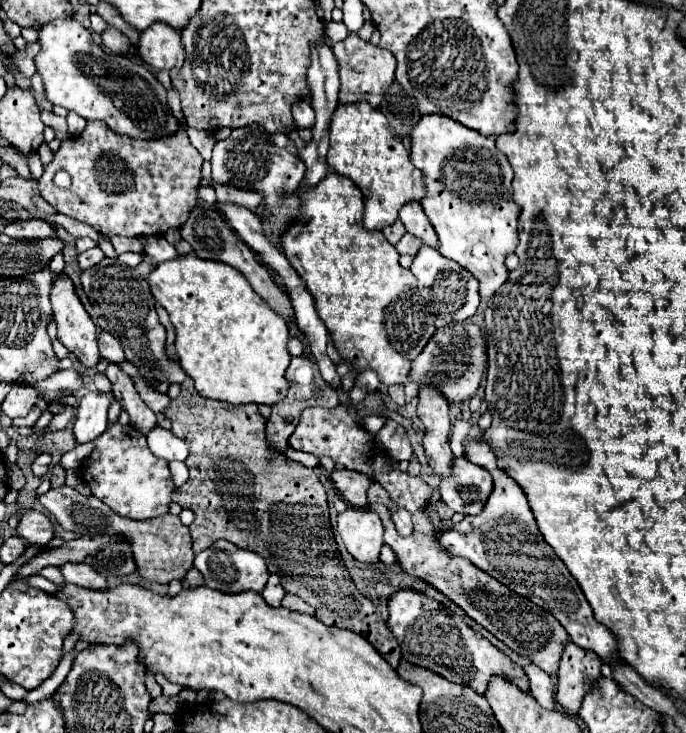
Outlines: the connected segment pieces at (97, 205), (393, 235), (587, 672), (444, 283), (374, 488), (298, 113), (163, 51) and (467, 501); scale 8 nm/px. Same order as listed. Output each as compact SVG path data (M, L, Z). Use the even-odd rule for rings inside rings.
M88 122L82 136L68 138L60 144L60 150L54 154L52 162L44 166L44 174L38 180L38 188L42 198L48 204L52 204L58 212L90 224L100 234L106 236L120 234L128 238L162 236L170 228L180 228L188 218L188 210L192 210L192 206L198 202L196 192L198 192L202 162L204 158L190 144L186 130L174 134L172 138L142 142L114 134L102 122ZM58 170L66 170L70 174L72 184L68 188L58 188L54 184L54 174Z
M396 220L392 226L384 228L382 232L384 232L384 236L386 236L386 240L388 240L390 244L396 244L396 242L404 236L404 232L406 232L406 230L404 230L404 224L402 224L400 220Z
M570 642L568 648L564 648L560 668L558 668L556 700L564 708L564 712L568 716L578 716L584 696L592 690L592 686L596 686L596 682L598 682L596 678L600 678L600 666L602 666L602 660L600 660L598 654L592 654L590 650L584 650L584 648L580 648L580 646L572 644L572 642Z
M422 246L418 250L418 254L414 256L414 262L412 262L410 270L418 278L418 290L420 290L422 298L426 300L428 310L440 322L456 324L456 322L464 322L466 318L476 314L476 308L480 304L478 282L466 268L462 268L460 264L444 258L436 248Z
M372 482L372 486L368 488L368 504L374 504L374 502L380 502L380 504L390 504L388 492L384 490L384 486L382 486L380 482Z
M296 100L292 104L292 116L296 122L296 128L312 128L314 122L314 110L308 100Z
M154 22L148 26L142 36L140 36L140 46L138 46L140 58L150 64L156 72L160 70L170 70L172 66L182 66L184 64L184 46L180 38L180 30L164 24L164 22Z
M454 458L452 478L442 480L440 484L442 500L454 512L462 512L466 516L480 514L492 490L494 490L492 474L466 458Z

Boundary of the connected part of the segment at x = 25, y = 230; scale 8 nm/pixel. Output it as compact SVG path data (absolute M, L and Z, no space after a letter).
M36 218L18 222L18 224L8 224L4 234L8 234L10 238L18 238L18 240L56 238L56 230L46 220L36 220Z

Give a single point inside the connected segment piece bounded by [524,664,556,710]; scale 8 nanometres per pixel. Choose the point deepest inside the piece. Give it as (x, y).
(541, 687)

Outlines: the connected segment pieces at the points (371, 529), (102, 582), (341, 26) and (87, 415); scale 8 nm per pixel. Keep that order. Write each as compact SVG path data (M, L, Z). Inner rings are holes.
M348 506L338 514L338 532L346 550L360 562L378 562L382 540L382 522L370 508Z
M66 562L60 570L62 570L64 580L70 582L70 584L78 584L78 586L92 588L92 590L104 590L104 588L108 588L106 578L102 574L98 574L86 562Z
M330 22L328 24L328 38L330 42L338 42L338 40L344 40L348 36L348 28L344 22Z
M96 392L96 394L82 396L74 422L74 436L78 442L94 440L106 430L108 426L106 414L114 400L116 398L110 392Z

